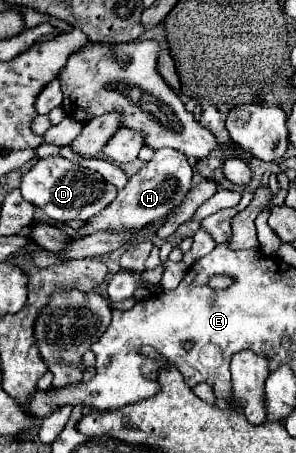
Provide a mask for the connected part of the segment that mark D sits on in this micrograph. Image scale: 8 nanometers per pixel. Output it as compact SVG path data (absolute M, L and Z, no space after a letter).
M64 156L40 158L30 172L20 182L20 192L24 200L42 208L50 220L68 222L68 220L88 220L96 212L104 210L116 196L116 186L108 184L98 172L80 166L78 162L66 160Z

